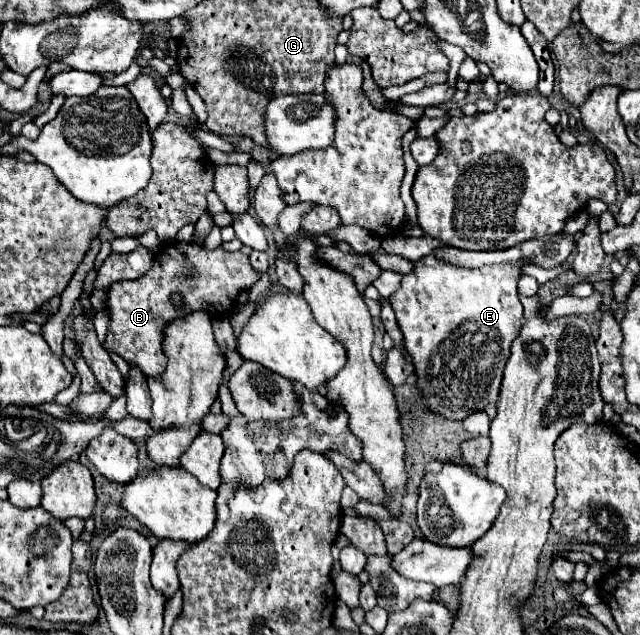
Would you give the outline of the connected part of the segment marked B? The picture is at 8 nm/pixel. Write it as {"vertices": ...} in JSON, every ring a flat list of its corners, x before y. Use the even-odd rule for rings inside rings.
{"vertices":[[161,242,159,252,153,258,153,266,147,274,143,274,137,280,121,280,115,282,107,288,107,306,105,310,109,312,109,328,107,328,107,336,105,336,105,350,121,356,129,366,137,366,145,378,149,376,161,376,165,372,167,366,167,358,165,358,165,350,163,350,163,342,165,342,165,332,163,328,169,326,169,320,177,320,189,312,197,312,197,310,205,310,209,312,211,318,217,318,217,312,211,310,233,310,237,296,241,290,249,290,257,278,261,274,251,266,249,256,243,252,225,252,221,246,207,250,205,246,199,246,195,242],[171,292,181,292,185,306,183,310,177,310,171,302,169,296]]}

